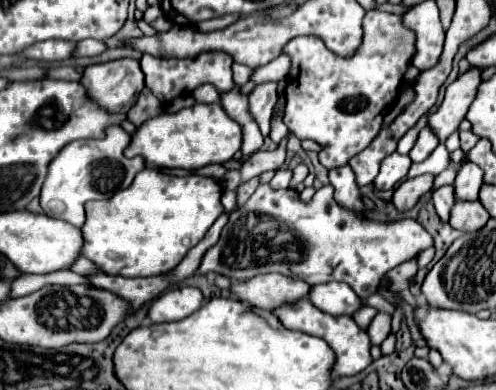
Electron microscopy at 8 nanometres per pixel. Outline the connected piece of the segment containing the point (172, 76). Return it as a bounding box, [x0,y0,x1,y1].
[140,55,234,105]

